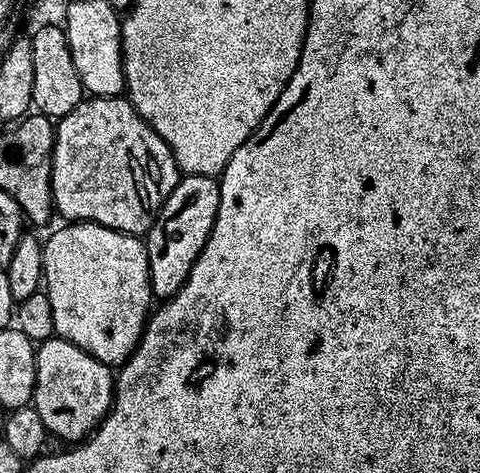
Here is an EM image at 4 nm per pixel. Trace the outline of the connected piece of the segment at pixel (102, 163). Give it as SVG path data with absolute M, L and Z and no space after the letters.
M86 96L81 104L72 108L72 112L57 119L51 156L51 196L53 209L71 223L95 222L125 234L145 235L181 178L170 145L138 115L138 109L129 97Z

